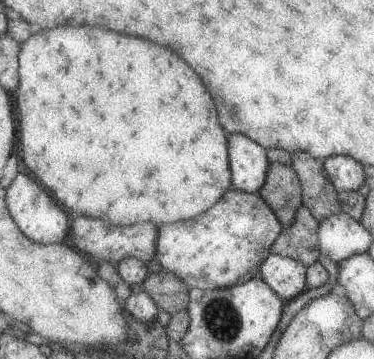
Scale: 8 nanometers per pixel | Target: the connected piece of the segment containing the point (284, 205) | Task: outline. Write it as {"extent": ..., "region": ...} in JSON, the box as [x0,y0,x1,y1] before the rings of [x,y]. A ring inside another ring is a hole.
{"extent":[258,163,303,227],"region":[[[270,163],[266,182],[258,194],[270,205],[284,227],[291,227],[295,223],[297,210],[303,205],[303,190],[292,164]]]}

